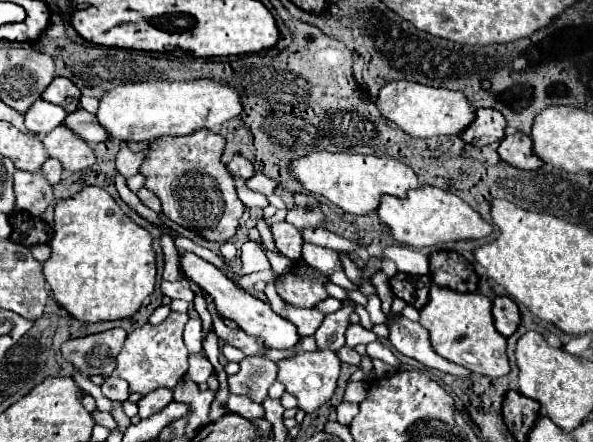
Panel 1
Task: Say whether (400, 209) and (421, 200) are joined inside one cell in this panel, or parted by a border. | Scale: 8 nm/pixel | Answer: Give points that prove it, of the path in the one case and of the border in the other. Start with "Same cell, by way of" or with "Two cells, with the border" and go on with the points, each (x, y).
Same cell, by way of (401, 211)

